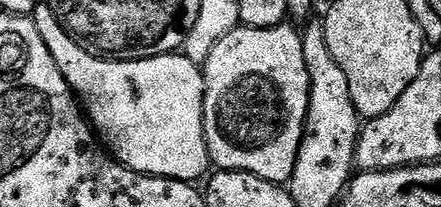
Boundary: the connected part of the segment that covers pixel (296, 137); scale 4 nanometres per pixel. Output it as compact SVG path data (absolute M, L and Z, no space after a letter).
M239 25L217 42L201 70L203 136L207 142L210 162L221 171L248 171L270 183L290 184L307 124L311 96L302 34L291 25L269 29Z

